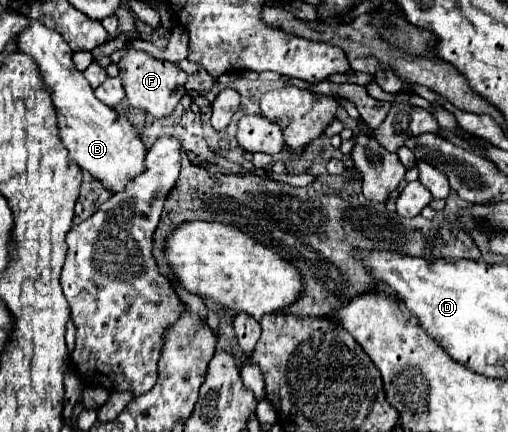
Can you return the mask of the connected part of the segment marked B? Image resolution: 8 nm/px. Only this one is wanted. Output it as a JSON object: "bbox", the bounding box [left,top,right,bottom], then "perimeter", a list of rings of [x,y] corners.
{"bbox":[16,20,146,192],"perimeter":[[[30,20],[30,26],[26,26],[16,36],[16,42],[18,52],[34,58],[40,78],[44,82],[44,90],[52,94],[58,118],[58,132],[70,158],[82,170],[88,170],[94,178],[102,180],[102,184],[110,192],[120,192],[132,178],[144,172],[146,158],[146,148],[128,118],[98,102],[92,86],[84,78],[84,74],[74,66],[70,46],[56,30],[50,30],[40,22]]]}

